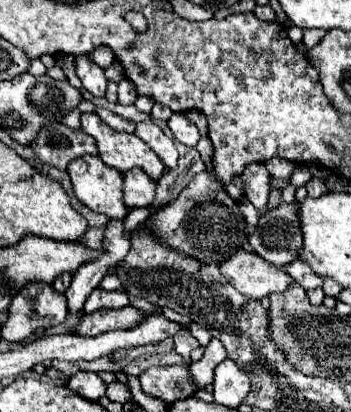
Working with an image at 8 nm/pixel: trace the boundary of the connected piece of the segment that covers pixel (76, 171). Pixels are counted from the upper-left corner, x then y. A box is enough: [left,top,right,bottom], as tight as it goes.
[68,155,126,219]

